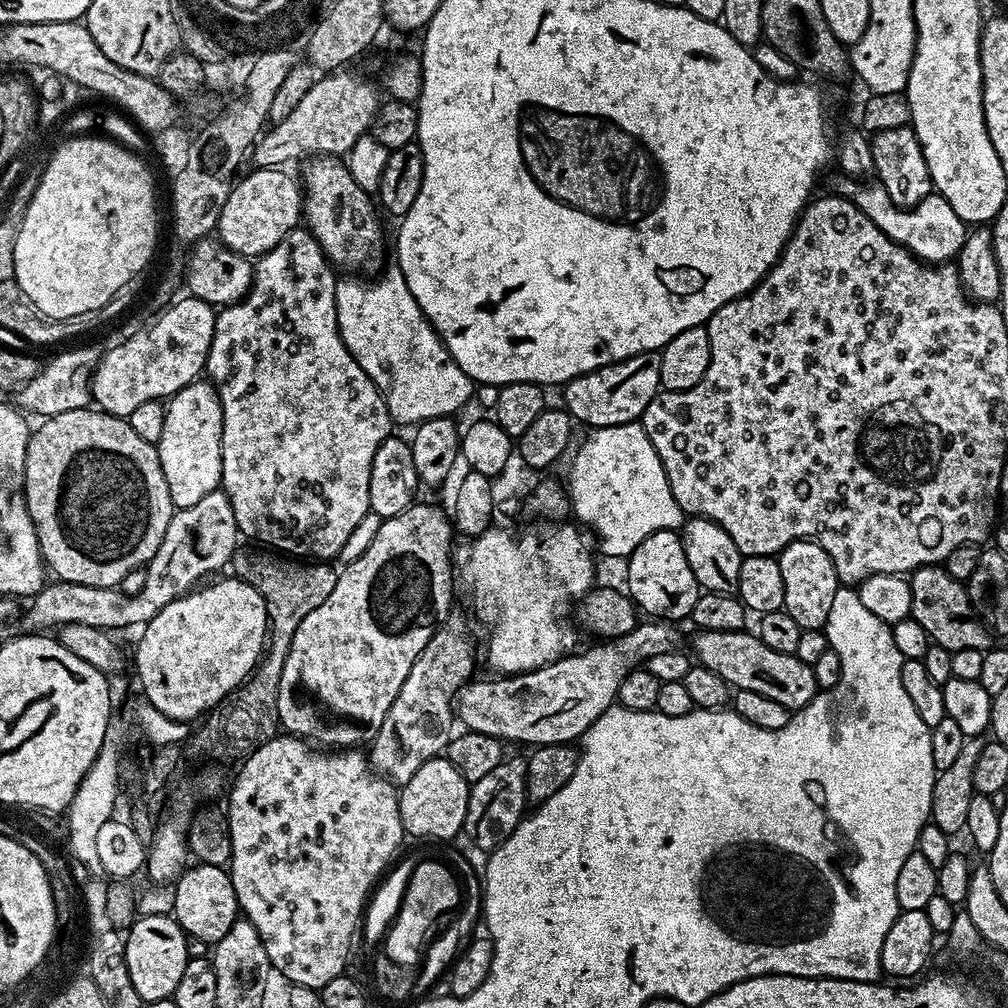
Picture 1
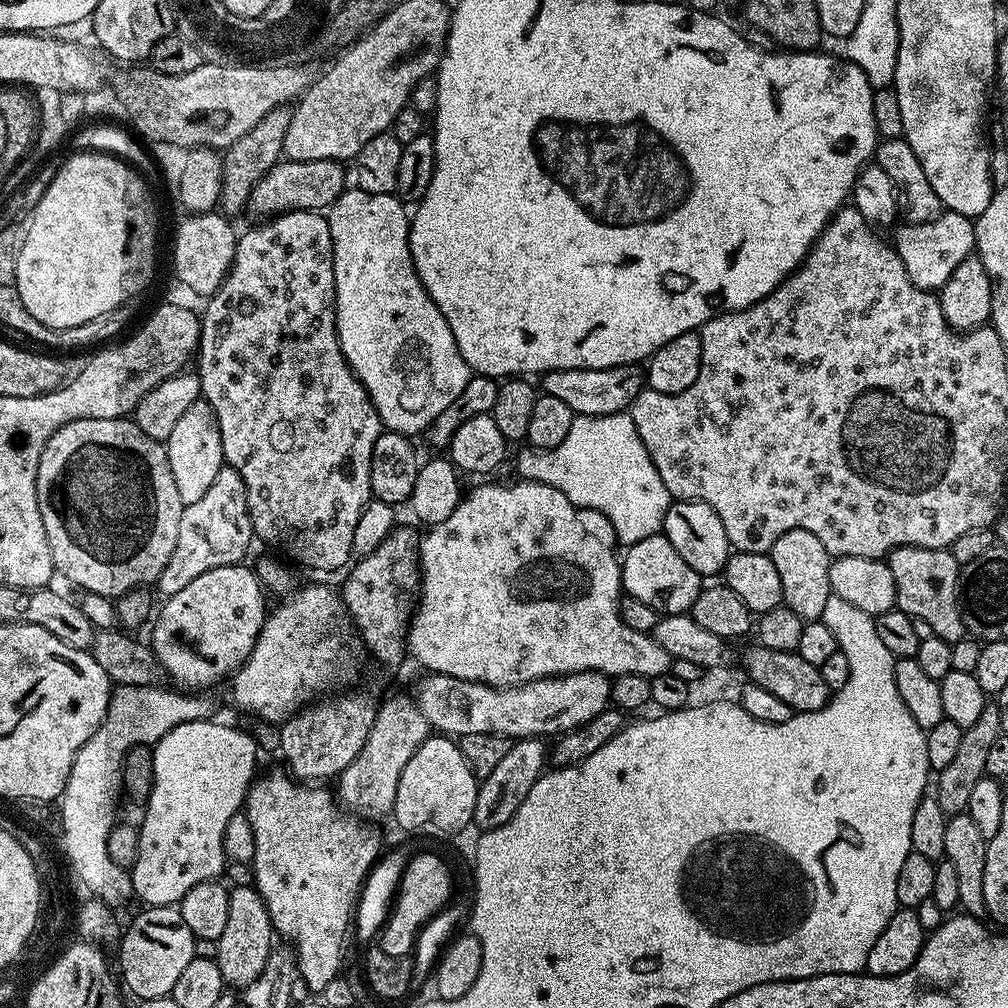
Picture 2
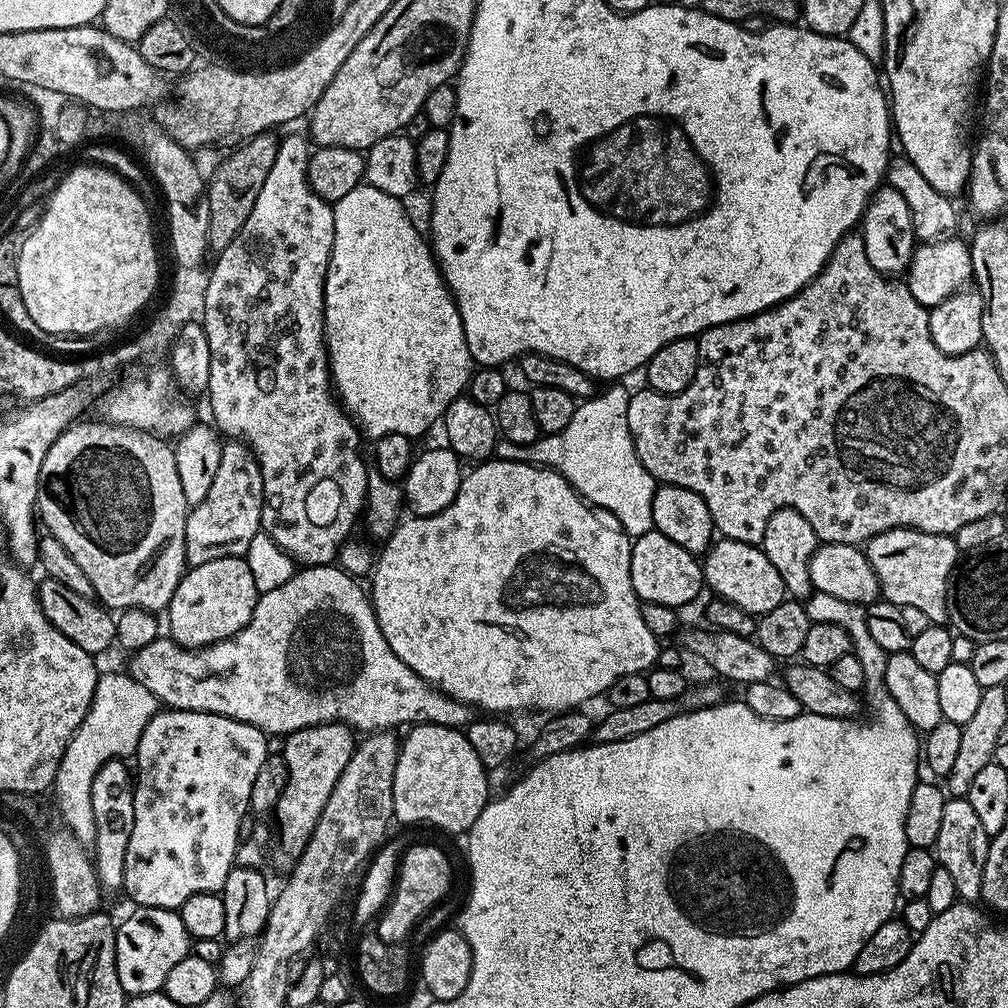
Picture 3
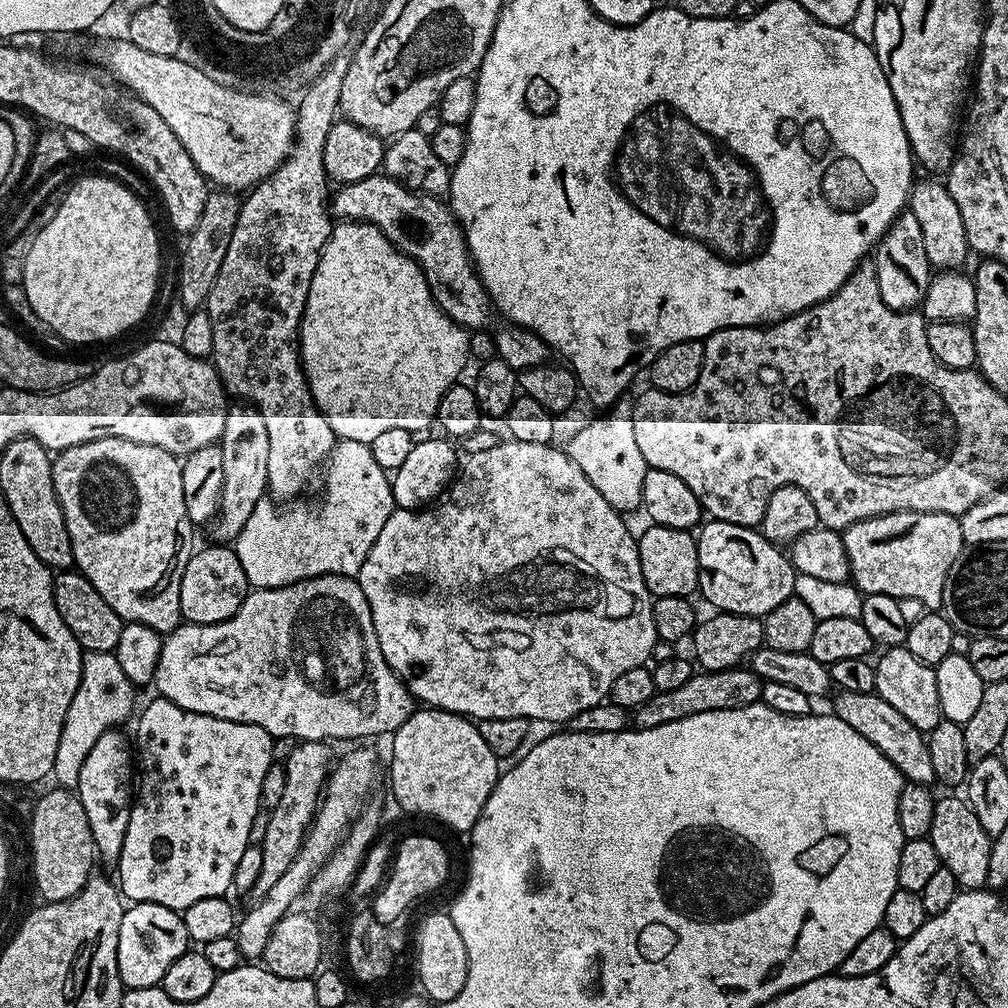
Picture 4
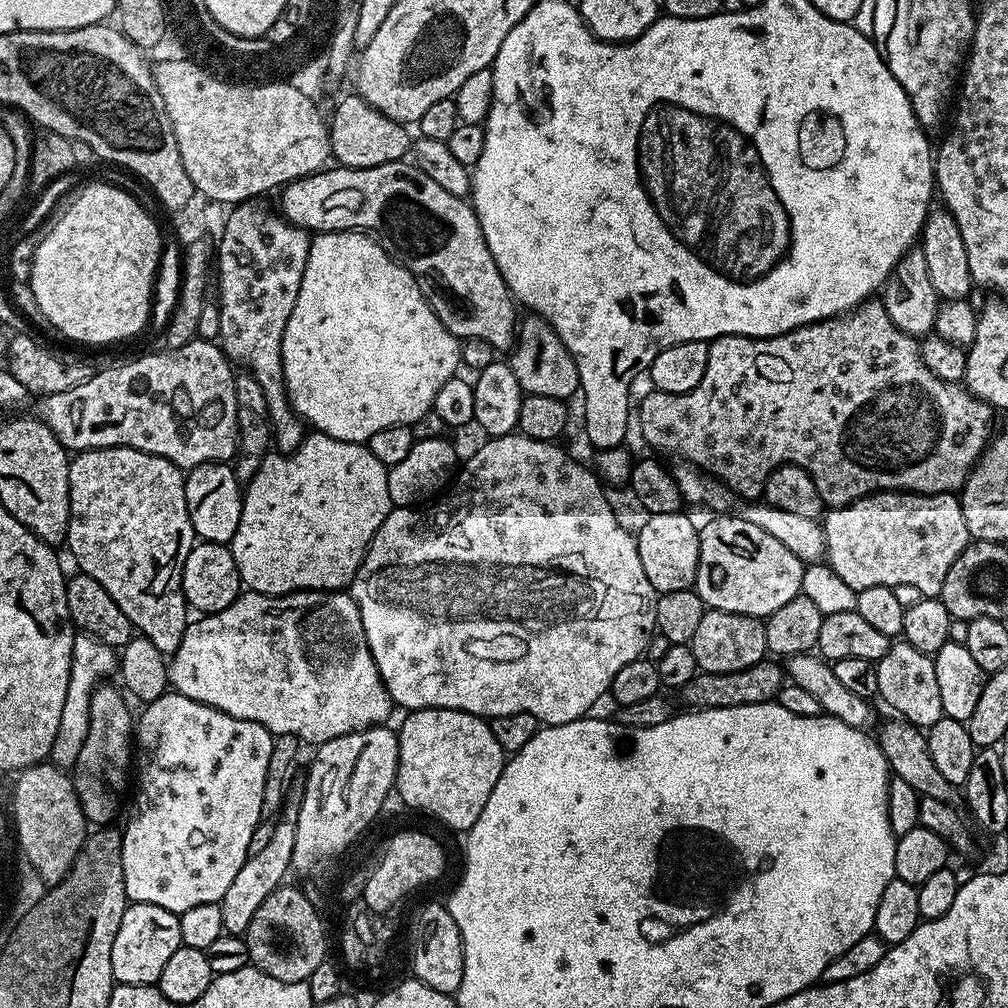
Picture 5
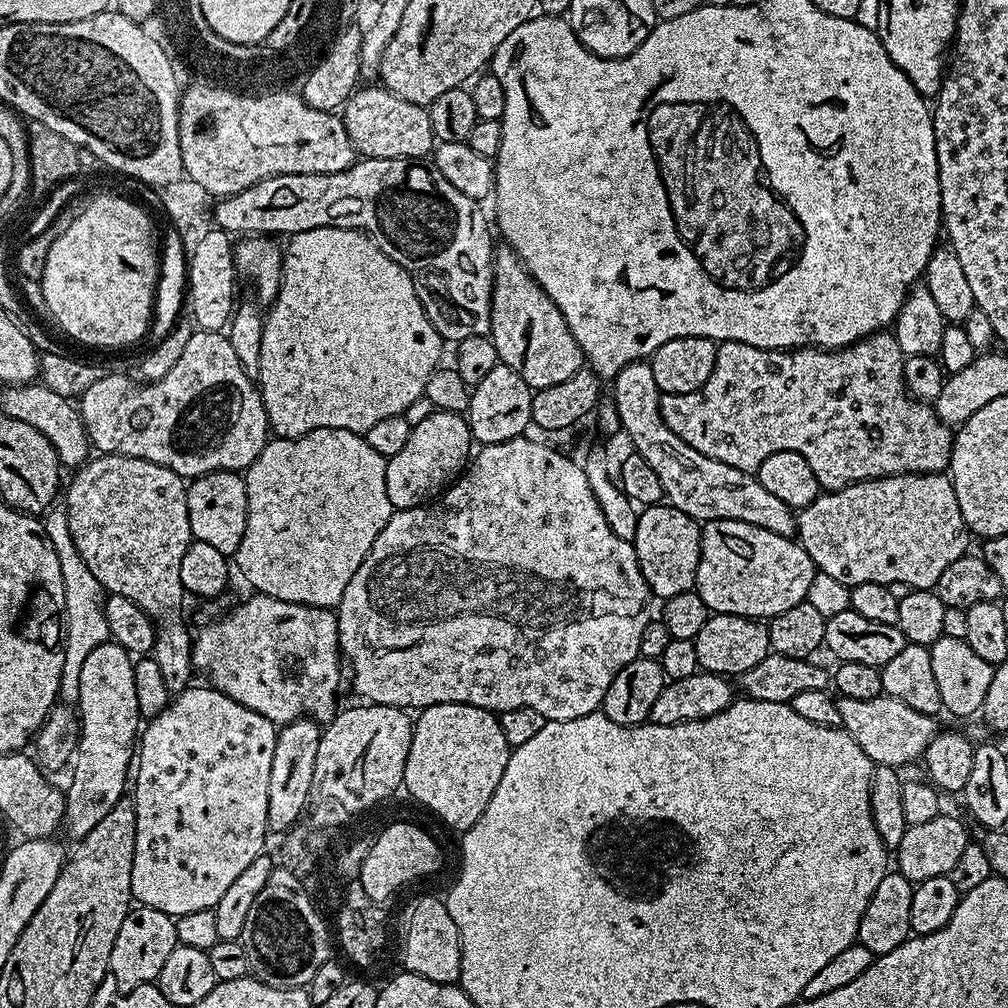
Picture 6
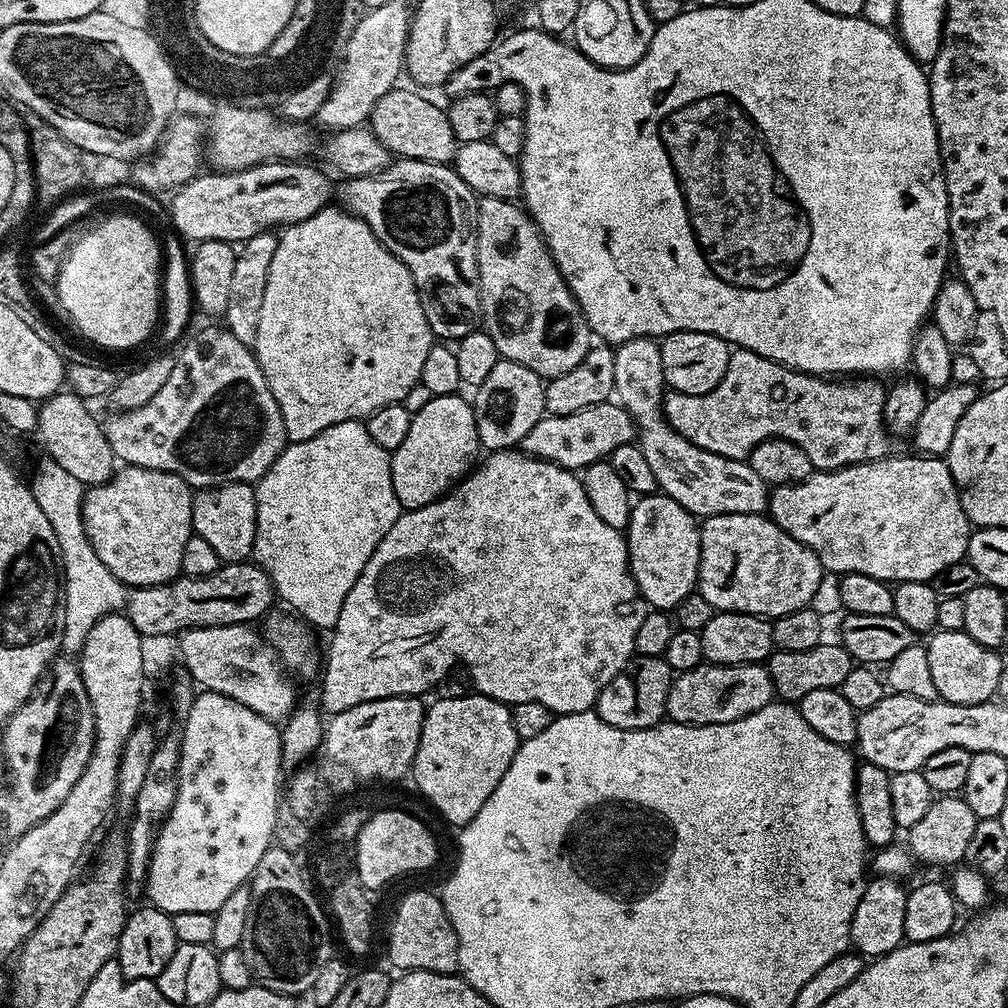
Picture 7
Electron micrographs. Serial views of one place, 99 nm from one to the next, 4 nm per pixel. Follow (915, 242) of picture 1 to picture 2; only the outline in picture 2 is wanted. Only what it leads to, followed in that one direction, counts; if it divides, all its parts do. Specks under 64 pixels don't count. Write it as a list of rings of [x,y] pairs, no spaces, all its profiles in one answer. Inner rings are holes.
[[[944,210],[930,222],[922,222],[921,224],[905,223],[903,227],[895,229],[895,232],[897,232],[894,247],[897,254],[902,258],[902,266],[906,266],[906,272],[910,276],[910,280],[924,291],[934,292],[939,290],[945,284],[946,279],[950,278],[950,274],[954,272],[958,262],[962,262],[967,256],[973,255],[976,246],[975,223],[969,217],[957,212]]]

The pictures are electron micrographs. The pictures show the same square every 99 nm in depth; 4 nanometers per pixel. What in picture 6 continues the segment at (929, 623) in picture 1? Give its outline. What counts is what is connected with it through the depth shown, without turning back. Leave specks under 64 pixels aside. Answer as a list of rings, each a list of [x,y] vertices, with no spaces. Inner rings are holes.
[[[938,472],[898,473],[896,476],[883,476],[873,480],[863,480],[857,484],[847,484],[844,488],[838,489],[837,492],[821,491],[817,500],[799,509],[796,517],[796,536],[798,543],[806,550],[806,554],[810,554],[810,558],[816,563],[817,569],[830,574],[830,578],[838,578],[838,582],[842,582],[845,586],[878,582],[889,586],[908,584],[904,586],[912,590],[935,589],[938,578],[942,578],[942,570],[946,570],[946,566],[950,566],[950,562],[954,562],[969,551],[968,540],[970,541],[970,533],[962,518],[962,510],[958,510],[958,494],[954,494],[952,481],[947,475]]]

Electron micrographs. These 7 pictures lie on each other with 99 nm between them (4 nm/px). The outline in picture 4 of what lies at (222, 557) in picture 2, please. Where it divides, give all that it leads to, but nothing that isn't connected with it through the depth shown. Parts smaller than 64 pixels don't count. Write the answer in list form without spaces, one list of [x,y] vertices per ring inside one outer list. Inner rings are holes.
[[[247,402],[233,403],[226,414],[226,426],[218,446],[222,450],[222,498],[210,529],[215,543],[228,546],[242,534],[242,526],[246,526],[254,506],[266,496],[270,438],[259,410]]]

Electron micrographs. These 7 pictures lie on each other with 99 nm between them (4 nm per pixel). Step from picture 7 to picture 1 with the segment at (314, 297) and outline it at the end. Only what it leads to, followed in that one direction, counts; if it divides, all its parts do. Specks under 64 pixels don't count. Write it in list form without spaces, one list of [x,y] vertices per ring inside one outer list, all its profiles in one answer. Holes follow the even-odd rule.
[[[385,267],[375,277],[373,284],[367,284],[364,278],[340,278],[336,282],[336,324],[340,327],[340,336],[350,354],[366,370],[374,386],[382,394],[397,425],[415,426],[423,420],[433,420],[439,416],[452,416],[474,396],[474,381],[464,373],[462,366],[454,362],[450,350],[446,350],[444,341],[432,329],[432,323],[422,314],[406,278],[402,278],[399,267]]]

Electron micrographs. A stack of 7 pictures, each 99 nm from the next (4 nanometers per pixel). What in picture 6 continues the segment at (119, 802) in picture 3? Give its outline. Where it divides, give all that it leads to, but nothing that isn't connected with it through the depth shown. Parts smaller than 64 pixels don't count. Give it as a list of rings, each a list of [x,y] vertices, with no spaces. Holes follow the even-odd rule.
[[[109,642],[90,650],[78,678],[78,719],[80,741],[71,765],[72,781],[64,797],[66,816],[69,821],[95,822],[125,799],[124,787],[130,784],[134,749],[142,728],[138,697],[134,695],[134,660],[121,644]]]

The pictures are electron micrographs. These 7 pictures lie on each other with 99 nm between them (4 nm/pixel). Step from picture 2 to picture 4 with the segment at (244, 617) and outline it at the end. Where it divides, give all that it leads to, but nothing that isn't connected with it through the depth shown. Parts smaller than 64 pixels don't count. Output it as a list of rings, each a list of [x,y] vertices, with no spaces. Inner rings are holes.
[[[217,543],[211,547],[193,551],[182,574],[180,614],[190,624],[213,624],[230,618],[250,591],[246,570],[242,570],[242,562],[238,562],[235,547]]]

